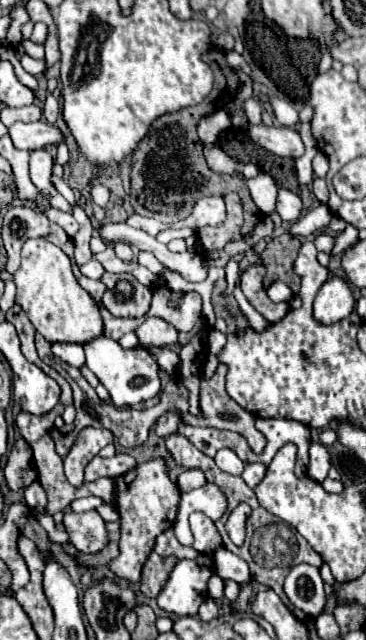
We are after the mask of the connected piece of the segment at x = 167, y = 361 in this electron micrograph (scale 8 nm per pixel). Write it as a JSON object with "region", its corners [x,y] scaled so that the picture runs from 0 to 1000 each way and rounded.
{"region":[[[415,545],[415,555],[432,558],[432,570],[443,577],[454,577],[464,586],[481,586],[481,577],[492,573],[486,552],[475,552],[464,545]]]}

